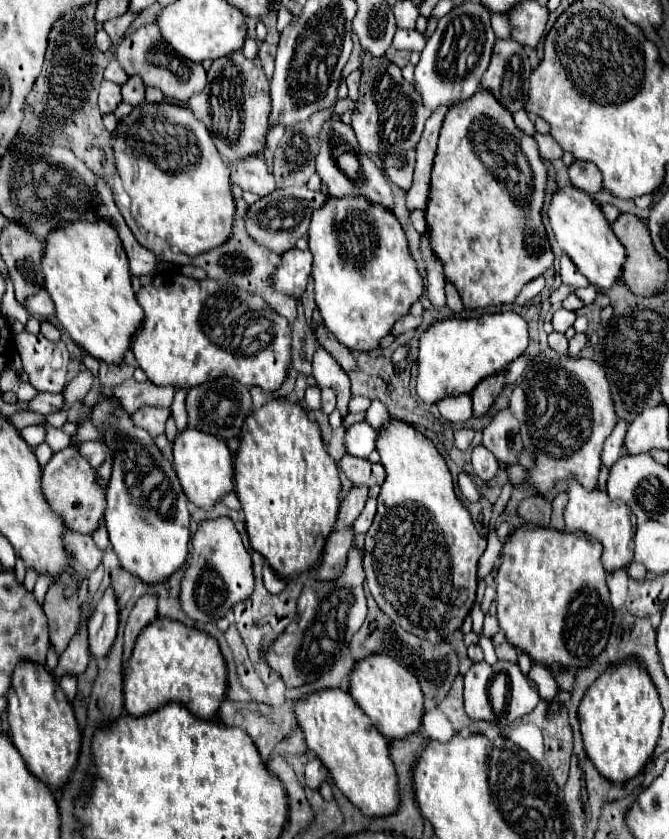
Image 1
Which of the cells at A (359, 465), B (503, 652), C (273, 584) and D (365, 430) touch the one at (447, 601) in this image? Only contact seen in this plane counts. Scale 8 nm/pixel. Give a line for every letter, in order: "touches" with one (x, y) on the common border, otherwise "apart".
A: touches (385, 472)
B: apart
C: apart
D: touches (375, 440)

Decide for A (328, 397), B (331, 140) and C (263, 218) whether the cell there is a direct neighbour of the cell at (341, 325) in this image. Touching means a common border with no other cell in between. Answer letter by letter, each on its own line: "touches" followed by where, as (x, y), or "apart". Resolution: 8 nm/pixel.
A: apart
B: touches (363, 196)
C: touches (311, 215)

